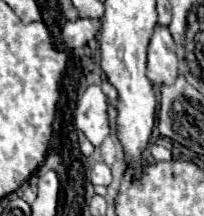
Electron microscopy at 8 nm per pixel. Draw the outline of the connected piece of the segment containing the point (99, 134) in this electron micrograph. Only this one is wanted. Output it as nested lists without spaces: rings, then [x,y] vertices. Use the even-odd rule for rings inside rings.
[[[89,85],[79,99],[75,111],[75,127],[87,135],[87,139],[99,147],[109,135],[109,117],[107,117],[107,95],[99,85]]]

